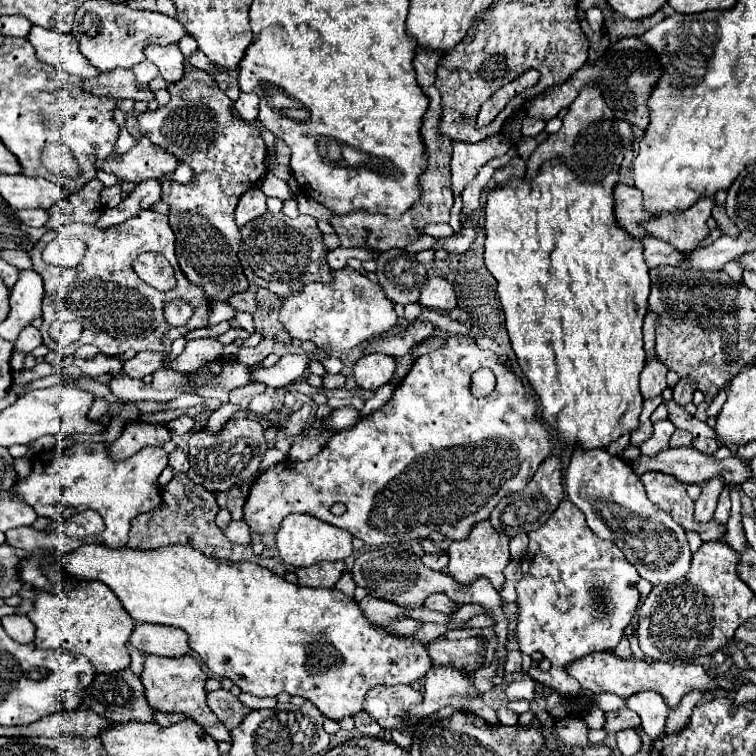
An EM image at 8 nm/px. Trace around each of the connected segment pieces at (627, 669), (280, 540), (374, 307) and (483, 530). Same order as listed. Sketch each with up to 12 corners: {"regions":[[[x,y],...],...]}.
{"regions":[[[593,652],[567,666],[583,690],[621,698],[657,690],[677,706],[691,690],[731,690],[703,666]],[[289,514],[277,532],[291,568],[345,560],[353,536],[309,514]],[[345,266],[281,298],[301,342],[349,350],[399,318],[381,286]],[[487,520],[453,542],[449,576],[469,586],[505,584],[509,540]]]}

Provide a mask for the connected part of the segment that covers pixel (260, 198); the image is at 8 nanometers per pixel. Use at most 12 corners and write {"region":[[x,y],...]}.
{"region":[[249,188],[237,204],[235,222],[245,222],[267,212],[261,188]]}

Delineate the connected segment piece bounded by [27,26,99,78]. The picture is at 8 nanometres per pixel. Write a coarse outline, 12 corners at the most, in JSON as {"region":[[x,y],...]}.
{"region":[[33,26],[37,58],[81,78],[99,74],[73,34]]}

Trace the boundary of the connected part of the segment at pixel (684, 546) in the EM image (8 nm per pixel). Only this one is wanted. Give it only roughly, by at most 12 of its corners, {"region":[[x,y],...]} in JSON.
{"region":[[607,450],[565,492],[651,586],[687,576],[687,532]]}

